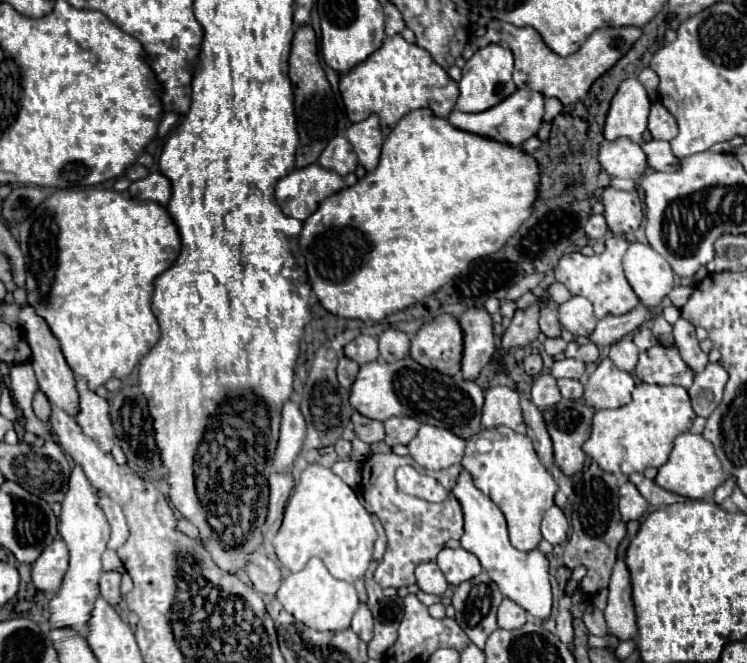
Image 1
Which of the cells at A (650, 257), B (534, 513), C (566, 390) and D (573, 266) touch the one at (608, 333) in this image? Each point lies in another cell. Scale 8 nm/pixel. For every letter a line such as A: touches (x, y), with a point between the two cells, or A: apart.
A: touches (646, 306)
B: apart
C: apart
D: touches (619, 314)

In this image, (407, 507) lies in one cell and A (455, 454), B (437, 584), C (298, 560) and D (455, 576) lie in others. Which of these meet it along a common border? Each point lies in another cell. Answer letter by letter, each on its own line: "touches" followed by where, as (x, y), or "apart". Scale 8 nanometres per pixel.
A: touches (446, 467)
B: touches (418, 565)
C: touches (366, 508)
D: touches (439, 552)

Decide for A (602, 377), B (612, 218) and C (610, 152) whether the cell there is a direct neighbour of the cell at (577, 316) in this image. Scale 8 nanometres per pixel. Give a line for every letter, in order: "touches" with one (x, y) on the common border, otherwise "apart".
A: apart
B: apart
C: apart

